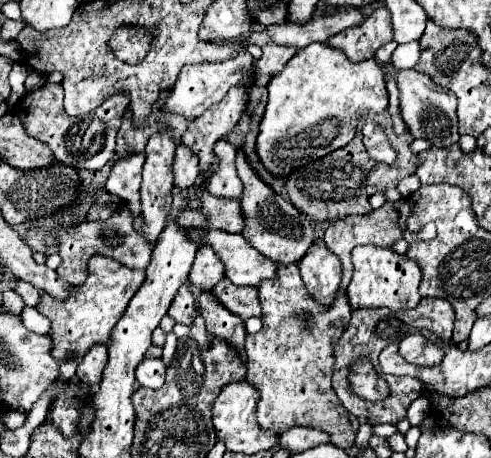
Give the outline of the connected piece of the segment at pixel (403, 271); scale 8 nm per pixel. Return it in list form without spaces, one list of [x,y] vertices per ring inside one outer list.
[[[364,245],[352,251],[352,265],[354,265],[354,273],[346,289],[352,309],[388,307],[398,311],[398,309],[412,309],[418,305],[420,301],[418,283],[422,279],[422,273],[420,273],[420,267],[408,257],[398,255],[392,249]]]

